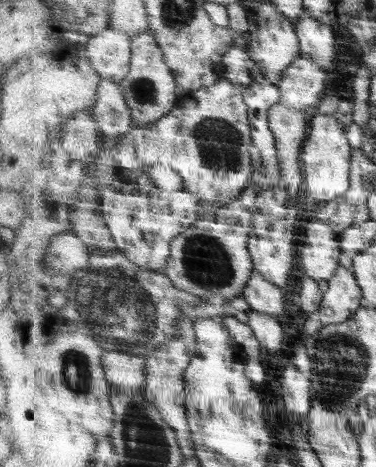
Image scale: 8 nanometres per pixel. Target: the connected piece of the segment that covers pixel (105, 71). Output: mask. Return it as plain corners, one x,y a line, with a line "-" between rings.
110,27
87,43
87,57
101,79
122,83
131,72
134,37

